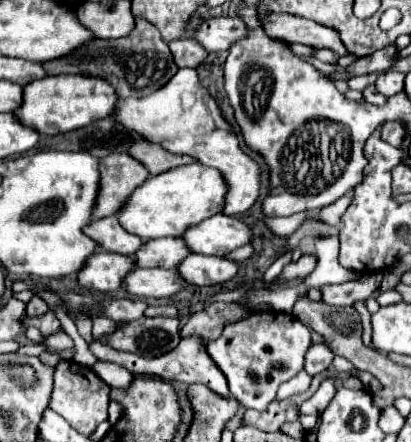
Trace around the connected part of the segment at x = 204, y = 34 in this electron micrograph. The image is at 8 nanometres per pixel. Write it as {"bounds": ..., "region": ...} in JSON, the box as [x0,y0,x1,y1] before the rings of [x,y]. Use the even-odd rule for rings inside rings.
{"bounds":[194,18,246,52],"region":[[[208,18],[206,22],[198,24],[194,30],[194,40],[204,46],[208,52],[228,50],[232,42],[244,36],[246,28],[240,18]]]}

